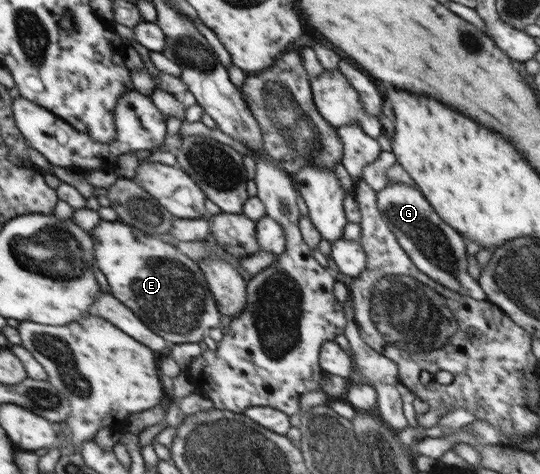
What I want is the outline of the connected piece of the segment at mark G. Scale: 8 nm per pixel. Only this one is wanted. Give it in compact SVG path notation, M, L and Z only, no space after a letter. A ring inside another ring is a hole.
M390 182L384 189L377 191L377 208L382 213L384 222L396 236L400 247L422 273L452 291L475 300L487 299L479 281L469 274L465 236L460 235L446 222L442 222L417 186Z

